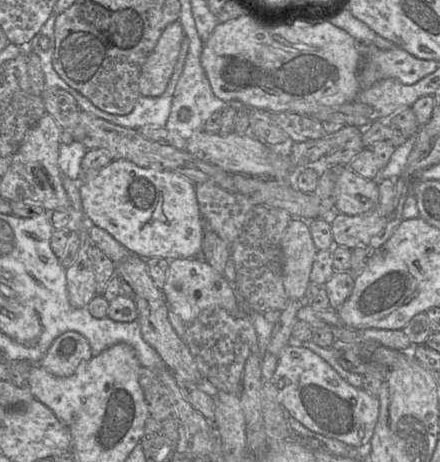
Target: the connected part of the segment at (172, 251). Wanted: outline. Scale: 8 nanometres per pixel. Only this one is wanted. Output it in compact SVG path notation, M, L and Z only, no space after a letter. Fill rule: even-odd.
M113 160L107 166L82 174L80 195L86 219L110 233L131 254L147 260L163 258L197 258L205 233L204 222L196 198L195 184L183 175L162 167L139 167L129 160Z

